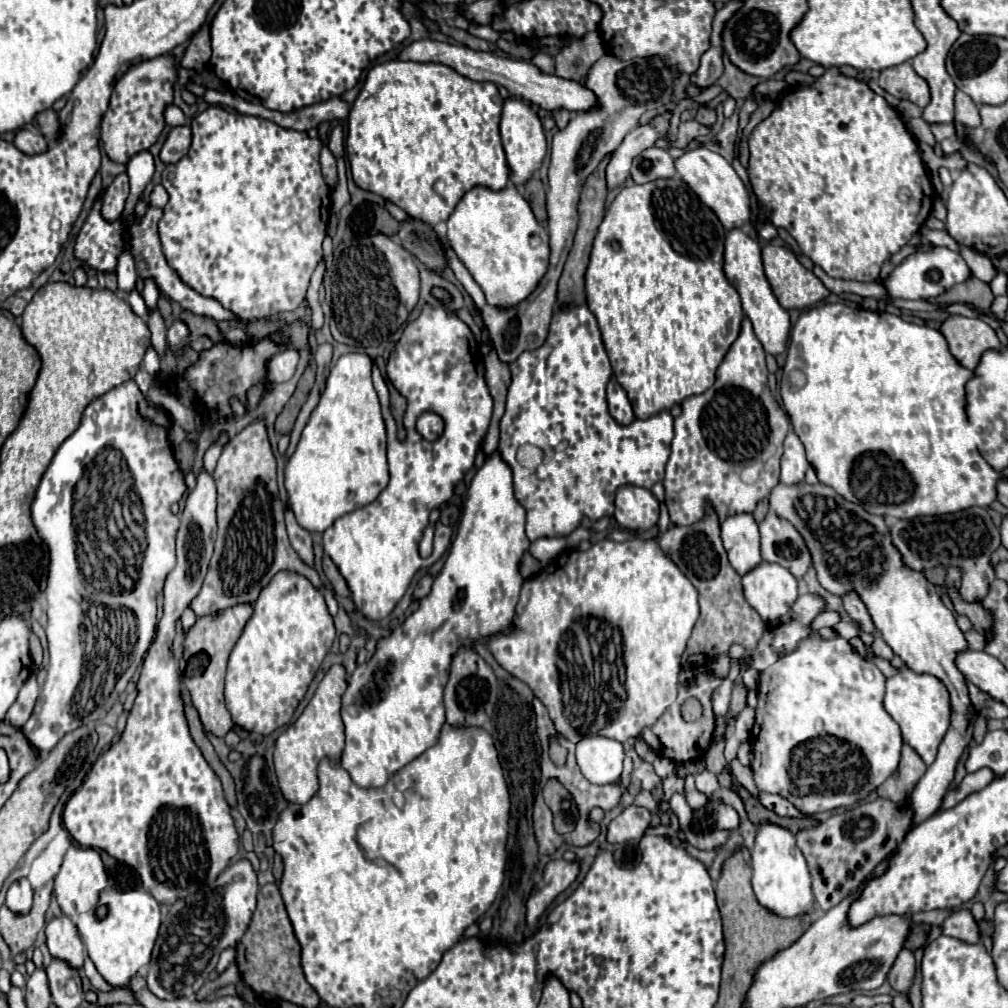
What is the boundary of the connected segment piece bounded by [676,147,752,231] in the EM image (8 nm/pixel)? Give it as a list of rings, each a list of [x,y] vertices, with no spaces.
[[[696,147],[694,151],[684,153],[680,159],[676,159],[676,171],[682,175],[682,179],[688,183],[688,187],[708,205],[722,225],[732,231],[748,225],[752,221],[752,205],[750,205],[750,195],[734,167],[718,153],[706,149],[706,147]]]

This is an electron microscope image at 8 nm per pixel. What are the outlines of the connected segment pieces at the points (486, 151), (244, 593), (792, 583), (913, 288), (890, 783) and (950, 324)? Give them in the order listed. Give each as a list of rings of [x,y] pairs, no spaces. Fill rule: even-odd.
[[[386,61],[380,63],[376,67],[372,67],[366,75],[364,87],[358,95],[358,99],[352,103],[352,113],[348,119],[348,139],[346,139],[346,153],[350,159],[350,169],[352,169],[352,177],[356,181],[356,185],[364,191],[372,191],[380,197],[384,197],[386,201],[398,205],[400,209],[404,209],[410,217],[424,221],[426,225],[438,225],[440,221],[446,221],[454,207],[458,205],[458,201],[462,199],[464,193],[468,193],[470,189],[482,185],[494,191],[500,191],[508,185],[510,181],[510,167],[504,155],[504,147],[500,141],[500,131],[498,131],[498,123],[500,123],[500,113],[502,113],[502,97],[498,93],[498,87],[494,83],[478,83],[472,81],[460,73],[456,73],[454,69],[440,65],[440,63],[414,63],[414,61]]]
[[[256,419],[230,439],[214,469],[214,481],[218,487],[218,537],[204,585],[190,601],[196,617],[212,615],[238,603],[252,605],[260,589],[282,569],[296,571],[310,579],[316,589],[322,589],[318,573],[298,557],[288,541],[284,505],[276,485],[276,459],[264,419]]]
[[[762,561],[742,577],[744,597],[758,611],[764,623],[772,623],[788,613],[798,599],[798,581],[782,565]]]
[[[936,247],[932,251],[926,253],[914,253],[910,257],[906,257],[894,271],[892,275],[882,281],[886,285],[886,289],[890,291],[892,297],[900,297],[900,299],[930,299],[936,295],[942,295],[944,291],[948,291],[950,287],[964,283],[970,277],[970,269],[964,263],[964,259],[960,257],[960,253],[950,251],[946,247]]]
[[[904,745],[900,765],[896,773],[878,787],[878,797],[890,799],[894,803],[904,801],[924,773],[926,773],[926,763],[920,759],[920,755],[912,747]]]
[[[952,315],[942,323],[940,331],[944,333],[950,345],[950,353],[960,365],[964,365],[970,371],[978,367],[984,351],[1002,351],[1002,343],[996,331],[982,319]]]

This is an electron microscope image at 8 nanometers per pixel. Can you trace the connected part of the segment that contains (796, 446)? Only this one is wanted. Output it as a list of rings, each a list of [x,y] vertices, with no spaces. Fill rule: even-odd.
[[[790,431],[784,439],[784,453],[782,453],[782,475],[780,481],[786,485],[794,485],[804,481],[804,473],[808,469],[808,459],[804,453],[802,441],[796,437],[794,431]]]

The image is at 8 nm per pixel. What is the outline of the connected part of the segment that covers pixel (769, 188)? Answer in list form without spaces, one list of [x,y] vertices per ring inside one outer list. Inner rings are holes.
[[[834,67],[826,69],[826,73],[814,85],[810,85],[810,87],[794,87],[794,89],[786,91],[780,97],[778,107],[772,111],[772,115],[768,119],[764,119],[754,129],[754,133],[750,135],[750,167],[748,167],[748,175],[750,175],[752,191],[756,193],[758,201],[770,213],[770,221],[776,227],[784,227],[796,239],[802,253],[806,257],[810,257],[816,265],[820,265],[830,277],[846,279],[846,281],[862,281],[862,283],[878,281],[884,261],[888,261],[894,253],[898,253],[910,241],[910,237],[916,231],[920,231],[920,227],[924,225],[926,217],[932,211],[932,201],[934,201],[934,187],[932,187],[932,183],[930,183],[930,179],[926,175],[926,167],[922,163],[918,143],[910,135],[910,131],[906,129],[900,113],[894,111],[892,107],[888,107],[886,99],[876,95],[864,81],[844,77]]]

